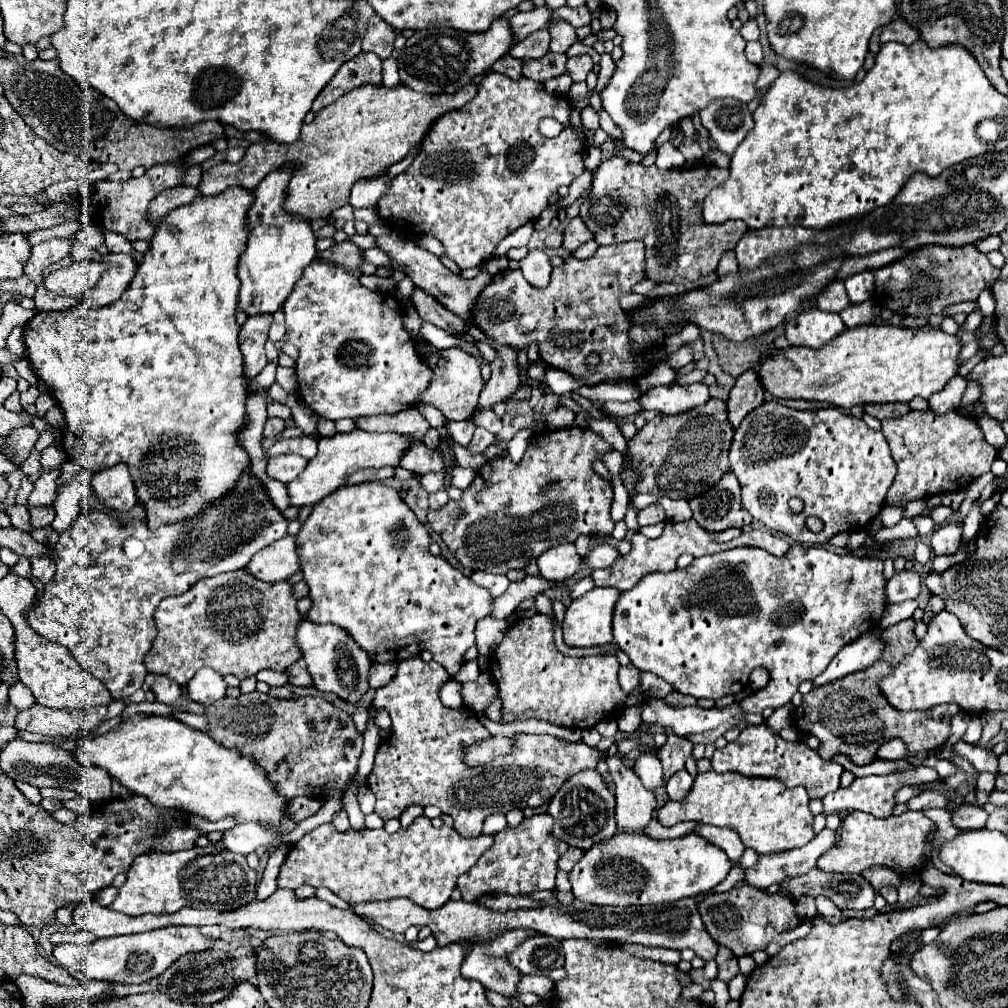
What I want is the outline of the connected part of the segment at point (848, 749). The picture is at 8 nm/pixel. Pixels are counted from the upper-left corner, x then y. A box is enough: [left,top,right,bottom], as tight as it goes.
[792,619,958,765]

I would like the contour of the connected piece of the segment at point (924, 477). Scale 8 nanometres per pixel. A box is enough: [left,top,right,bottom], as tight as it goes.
[882,411,997,507]

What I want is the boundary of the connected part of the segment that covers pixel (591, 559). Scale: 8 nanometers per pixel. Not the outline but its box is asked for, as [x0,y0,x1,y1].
[586,545,620,569]

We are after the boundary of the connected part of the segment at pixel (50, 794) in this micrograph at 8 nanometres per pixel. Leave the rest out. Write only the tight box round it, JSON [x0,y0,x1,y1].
[40,788,76,801]

